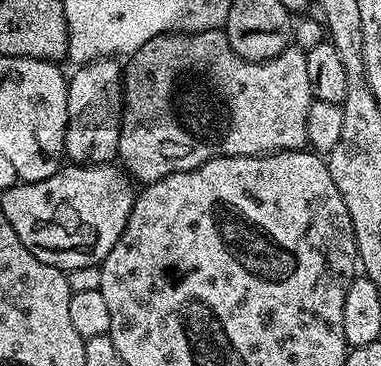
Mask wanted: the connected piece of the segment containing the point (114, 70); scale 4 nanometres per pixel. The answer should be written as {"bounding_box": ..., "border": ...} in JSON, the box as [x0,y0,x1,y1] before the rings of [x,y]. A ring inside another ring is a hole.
{"bounding_box":[66,58,124,165],"border":[[[100,58],[80,64],[74,71],[67,82],[66,159],[76,165],[100,165],[114,161],[119,155],[123,125],[124,65],[115,58]]]}

